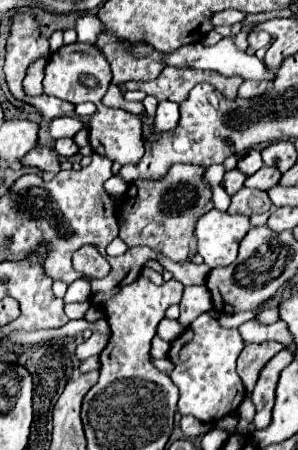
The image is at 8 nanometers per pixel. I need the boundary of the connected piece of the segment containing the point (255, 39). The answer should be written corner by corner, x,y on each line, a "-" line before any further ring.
258,31
258,33
250,33
248,35
248,43
252,49
262,49
262,47
268,47
270,45
270,35
264,33
264,31

